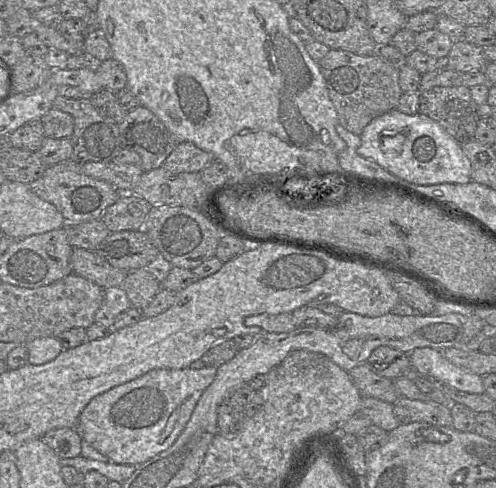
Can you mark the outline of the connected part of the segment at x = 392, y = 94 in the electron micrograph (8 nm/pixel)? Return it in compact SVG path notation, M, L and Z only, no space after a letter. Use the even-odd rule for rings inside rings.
M330 49L317 63L325 78L338 123L347 131L359 136L373 119L397 108L403 93L399 86L399 69L378 53L360 56L349 51Z

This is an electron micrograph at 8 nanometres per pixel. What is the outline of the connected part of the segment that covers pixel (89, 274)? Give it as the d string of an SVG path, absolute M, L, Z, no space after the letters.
M73 248L70 257L72 273L79 275L103 289L122 286L126 271L112 267L95 251Z

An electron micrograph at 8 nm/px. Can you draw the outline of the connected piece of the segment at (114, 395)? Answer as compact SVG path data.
M217 367L156 369L91 399L79 416L77 430L94 449L120 465L139 466L171 447L184 430L205 389L213 382Z

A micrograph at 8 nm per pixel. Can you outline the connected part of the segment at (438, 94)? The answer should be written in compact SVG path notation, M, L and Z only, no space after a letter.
M434 86L418 94L418 112L439 124L451 137L464 143L475 136L479 116L471 87Z

